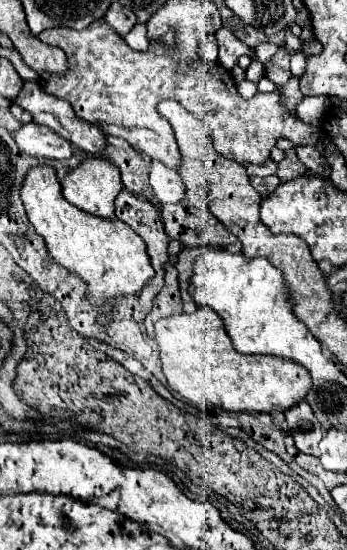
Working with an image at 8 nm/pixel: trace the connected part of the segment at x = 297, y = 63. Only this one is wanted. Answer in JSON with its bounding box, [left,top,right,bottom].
[287,48,306,77]

